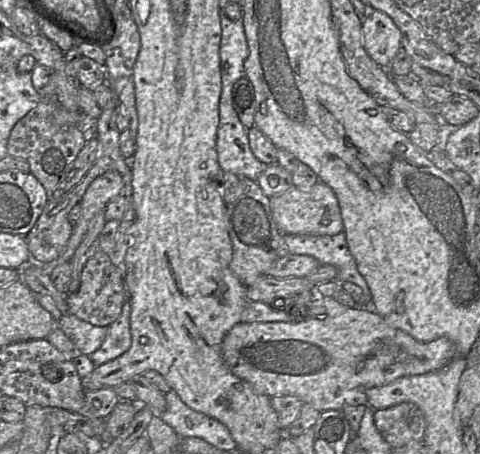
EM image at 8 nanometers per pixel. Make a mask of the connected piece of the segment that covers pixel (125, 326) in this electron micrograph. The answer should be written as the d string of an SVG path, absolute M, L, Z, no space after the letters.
M130 299L124 302L120 317L108 327L108 332L101 347L89 357L95 366L112 361L131 347L130 330L131 303Z

